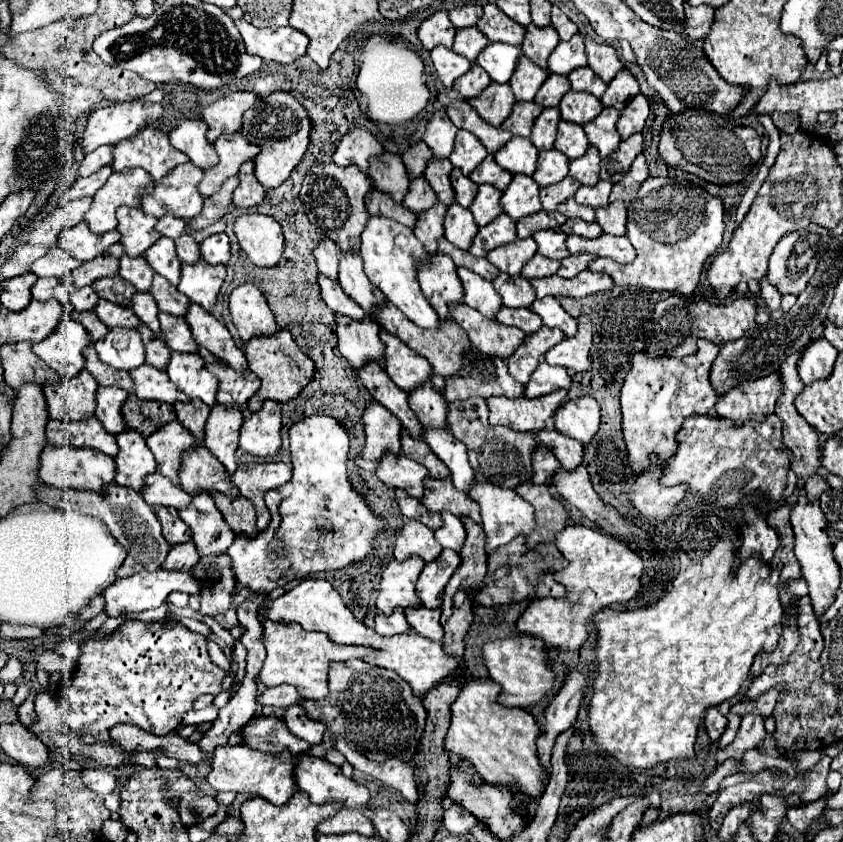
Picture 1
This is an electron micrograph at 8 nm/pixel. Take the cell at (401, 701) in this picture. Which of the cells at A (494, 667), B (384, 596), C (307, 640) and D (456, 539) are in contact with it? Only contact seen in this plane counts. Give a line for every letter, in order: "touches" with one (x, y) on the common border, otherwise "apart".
A: apart
B: apart
C: touches (328, 677)
D: apart

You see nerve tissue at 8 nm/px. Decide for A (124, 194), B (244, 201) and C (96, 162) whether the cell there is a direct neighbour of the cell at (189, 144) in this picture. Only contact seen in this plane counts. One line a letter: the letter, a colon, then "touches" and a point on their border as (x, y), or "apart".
A: apart
B: apart
C: apart

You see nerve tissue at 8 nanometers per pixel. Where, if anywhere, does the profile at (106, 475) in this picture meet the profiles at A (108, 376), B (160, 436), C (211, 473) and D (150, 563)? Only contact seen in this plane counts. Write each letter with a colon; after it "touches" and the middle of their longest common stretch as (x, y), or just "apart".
A: apart
B: apart
C: apart
D: touches (77, 488)

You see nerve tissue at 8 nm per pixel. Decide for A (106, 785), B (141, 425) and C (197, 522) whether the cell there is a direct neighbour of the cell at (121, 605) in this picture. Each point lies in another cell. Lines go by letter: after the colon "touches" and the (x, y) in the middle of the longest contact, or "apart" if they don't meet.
A: apart
B: apart
C: apart

